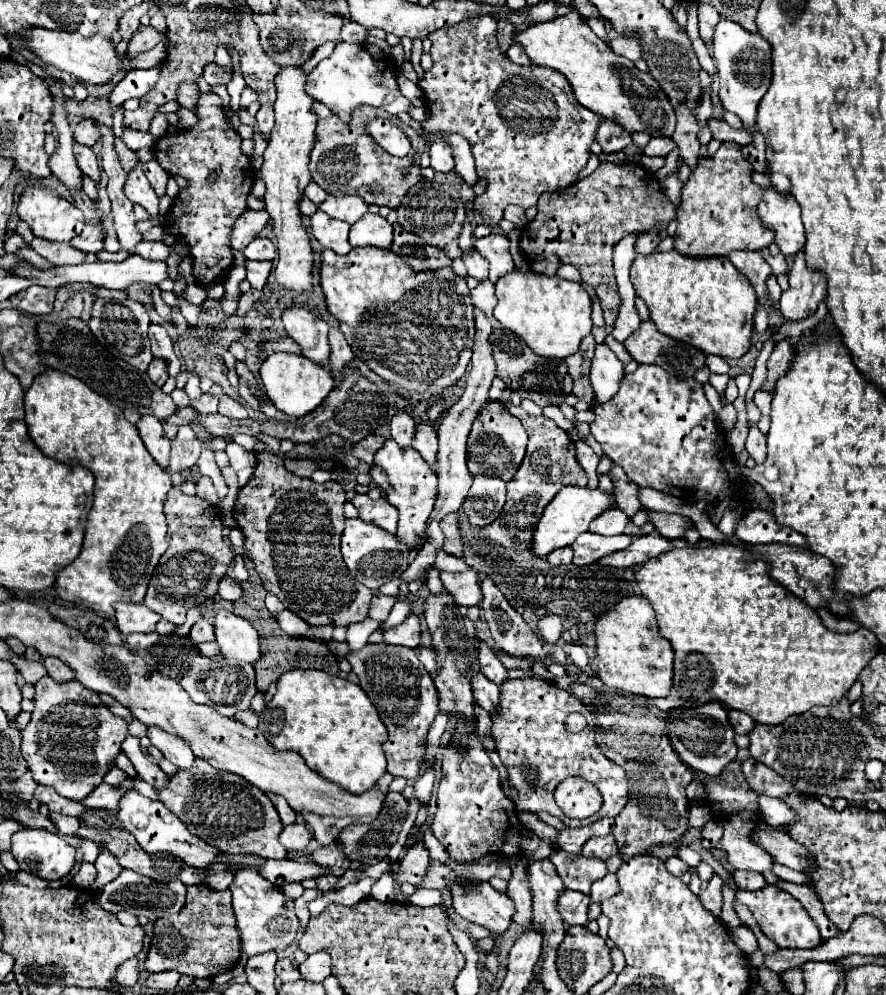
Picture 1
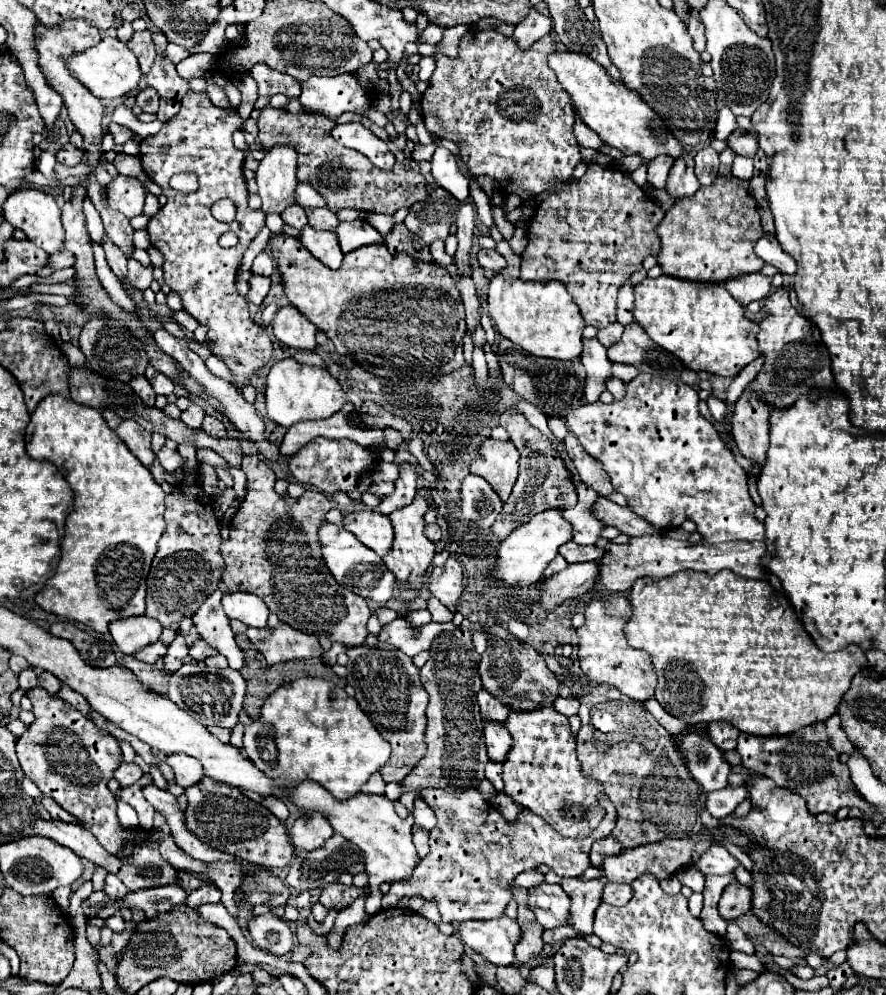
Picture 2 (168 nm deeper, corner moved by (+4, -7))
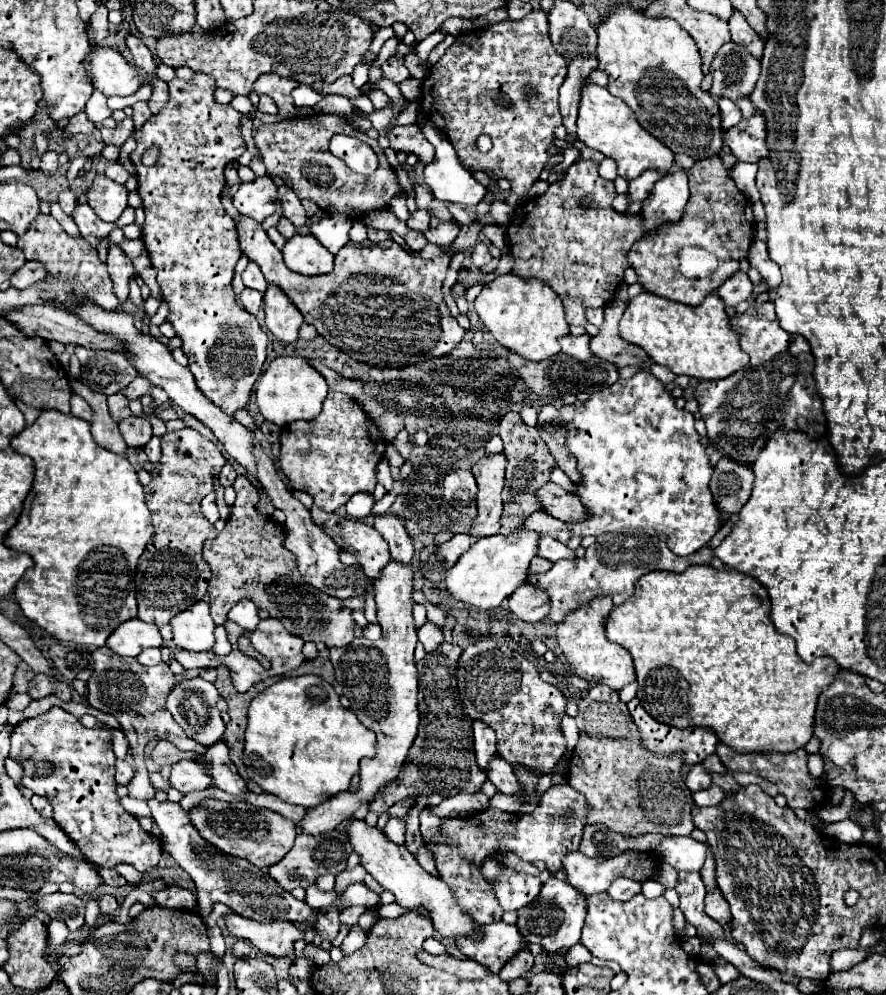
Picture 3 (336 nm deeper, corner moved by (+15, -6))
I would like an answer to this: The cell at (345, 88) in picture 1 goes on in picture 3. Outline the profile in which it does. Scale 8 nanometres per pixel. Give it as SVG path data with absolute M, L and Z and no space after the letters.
M300 84L300 86L292 92L292 98L294 98L294 106L296 106L296 108L314 108L324 96L318 94L316 90L312 90L310 86Z

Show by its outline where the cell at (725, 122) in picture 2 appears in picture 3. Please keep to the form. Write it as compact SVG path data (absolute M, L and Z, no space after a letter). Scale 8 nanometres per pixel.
M720 98L718 106L720 106L720 112L722 112L722 128L724 128L724 130L736 126L736 124L742 120L740 108L738 108L732 100L728 100L728 98Z

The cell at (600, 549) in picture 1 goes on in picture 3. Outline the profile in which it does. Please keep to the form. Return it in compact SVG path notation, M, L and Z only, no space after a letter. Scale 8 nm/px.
M540 536L538 538L538 556L546 558L550 562L556 562L556 560L562 560L562 558L566 558L566 560L576 558L574 550L570 550L568 546L564 546L562 542L558 542L550 536Z

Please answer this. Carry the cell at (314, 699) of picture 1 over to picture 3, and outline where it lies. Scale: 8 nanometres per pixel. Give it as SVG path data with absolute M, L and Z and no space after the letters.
M304 674L296 678L282 678L258 694L248 706L248 726L244 738L244 758L250 762L248 776L268 794L282 798L284 802L314 808L338 792L346 792L350 778L358 772L358 764L366 756L374 756L376 736L368 730L352 710L342 708L334 688L320 676Z

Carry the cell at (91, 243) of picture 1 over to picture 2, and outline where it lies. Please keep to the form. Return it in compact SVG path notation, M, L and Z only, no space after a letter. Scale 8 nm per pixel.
M61 249L59 253L49 255L49 265L55 269L63 269L63 267L71 267L75 265L75 255L69 253L67 249Z

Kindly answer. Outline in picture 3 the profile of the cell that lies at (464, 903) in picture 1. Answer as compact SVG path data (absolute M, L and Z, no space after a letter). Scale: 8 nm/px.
M504 922L484 926L484 940L456 940L458 950L468 960L486 966L492 974L498 974L500 968L522 950L522 944L524 938L516 932L516 926Z

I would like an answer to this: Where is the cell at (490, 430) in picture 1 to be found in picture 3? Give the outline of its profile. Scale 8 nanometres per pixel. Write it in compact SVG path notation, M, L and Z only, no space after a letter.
M504 454L484 456L472 466L478 484L478 516L470 524L470 536L486 538L500 532L502 516L502 488L504 488Z

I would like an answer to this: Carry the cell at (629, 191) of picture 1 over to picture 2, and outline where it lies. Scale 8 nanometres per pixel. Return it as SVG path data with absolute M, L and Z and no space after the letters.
M591 165L589 171L567 191L551 193L537 205L537 213L527 223L527 247L521 255L521 279L559 279L565 283L569 295L579 305L587 325L603 329L615 321L617 289L625 277L639 271L647 255L657 255L661 239L657 225L665 217L665 211L649 199L649 195L621 169L607 169Z

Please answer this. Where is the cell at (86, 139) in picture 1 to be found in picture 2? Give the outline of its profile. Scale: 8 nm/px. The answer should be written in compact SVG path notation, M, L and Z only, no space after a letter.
M67 143L59 153L57 153L57 161L67 165L67 167L75 167L83 161L85 157L85 151L83 149L77 149L73 143Z

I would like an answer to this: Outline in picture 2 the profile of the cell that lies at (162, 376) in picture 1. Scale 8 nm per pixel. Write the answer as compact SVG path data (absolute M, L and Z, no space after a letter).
M137 375L137 377L133 377L131 379L131 387L135 389L135 393L139 393L139 397L143 399L143 403L145 405L155 405L155 391L151 389L151 383L147 381L147 377L145 375Z

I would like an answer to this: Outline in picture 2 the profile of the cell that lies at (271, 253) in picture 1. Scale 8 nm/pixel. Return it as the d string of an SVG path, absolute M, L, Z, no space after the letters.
M265 251L259 253L253 261L253 273L259 273L259 275L265 275L265 277L271 277L275 273L275 261L273 257L269 257Z

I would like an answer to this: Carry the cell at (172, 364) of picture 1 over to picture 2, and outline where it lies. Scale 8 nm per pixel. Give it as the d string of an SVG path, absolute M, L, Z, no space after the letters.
M149 365L149 367L147 367L145 377L151 381L151 385L153 385L153 389L155 389L155 393L157 393L157 395L171 395L171 393L173 393L173 389L175 389L175 385L171 383L171 379L169 379L167 375L159 373L153 365Z

